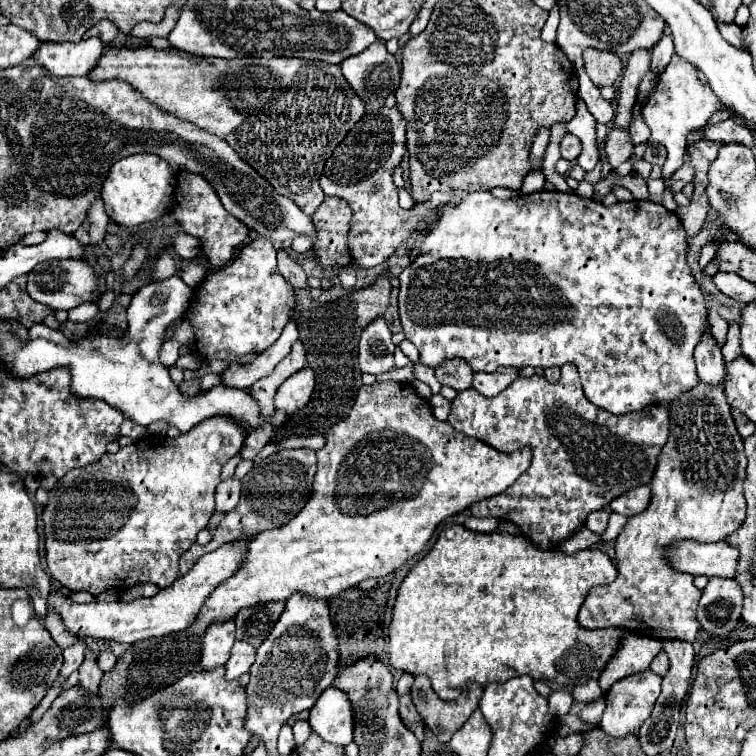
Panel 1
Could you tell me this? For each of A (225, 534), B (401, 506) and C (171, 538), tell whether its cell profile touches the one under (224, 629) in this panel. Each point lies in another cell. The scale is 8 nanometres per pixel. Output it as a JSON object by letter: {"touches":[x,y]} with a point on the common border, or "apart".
{"A":"apart","B":{"touches":[216,623]},"C":"apart"}

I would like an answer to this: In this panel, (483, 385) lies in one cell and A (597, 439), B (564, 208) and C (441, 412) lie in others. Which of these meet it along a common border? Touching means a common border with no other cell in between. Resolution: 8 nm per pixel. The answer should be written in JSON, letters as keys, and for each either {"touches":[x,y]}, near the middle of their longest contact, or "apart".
{"A":{"touches":[494,395]},"B":{"touches":[496,369]},"C":"apart"}

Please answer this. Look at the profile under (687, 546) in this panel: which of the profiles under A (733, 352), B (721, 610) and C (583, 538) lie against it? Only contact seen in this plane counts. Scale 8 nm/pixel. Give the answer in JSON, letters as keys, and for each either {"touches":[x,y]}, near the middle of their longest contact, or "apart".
{"A":"apart","B":{"touches":[722,577]},"C":"apart"}

